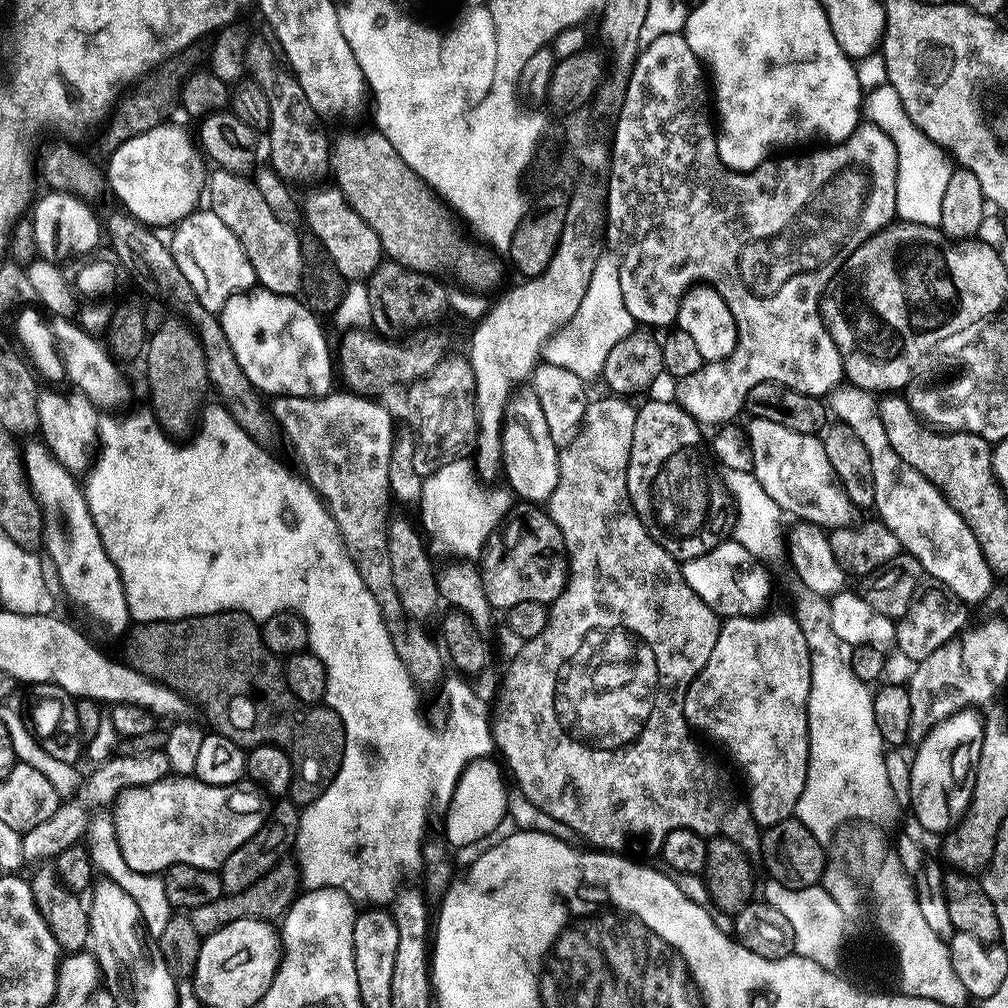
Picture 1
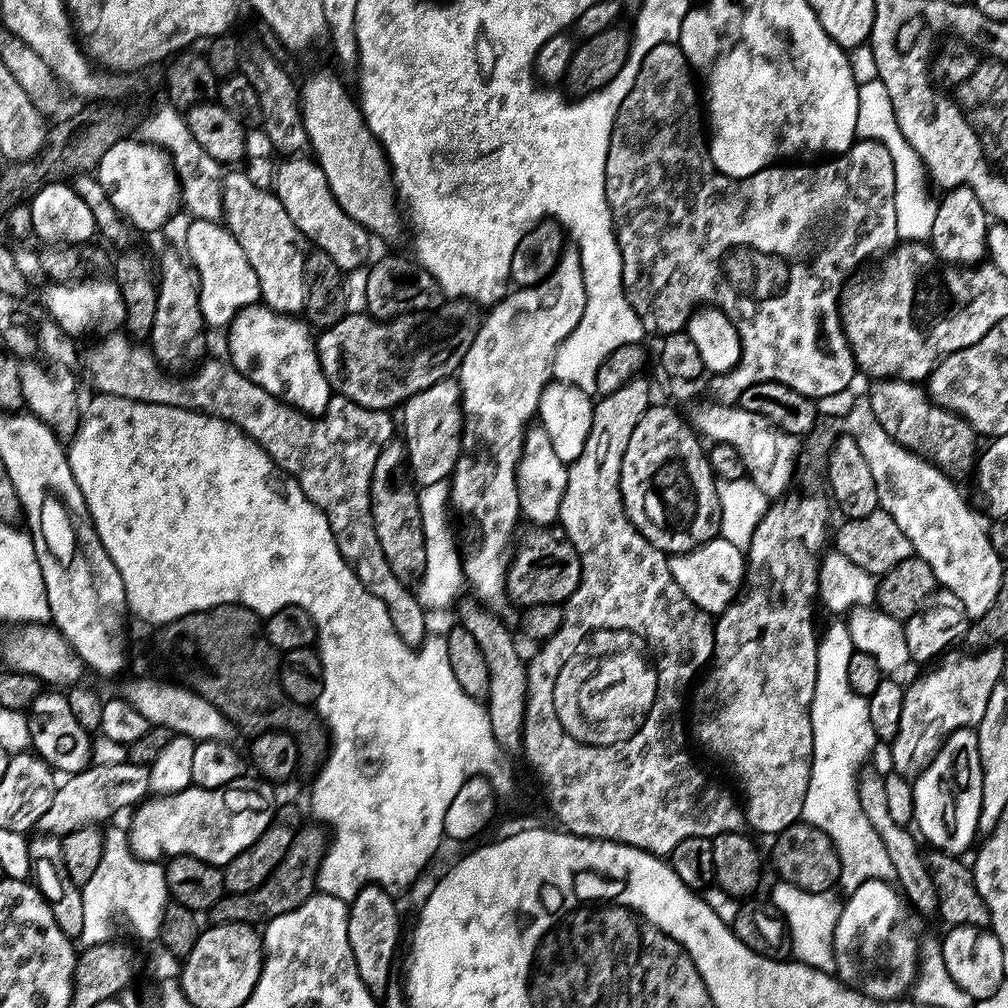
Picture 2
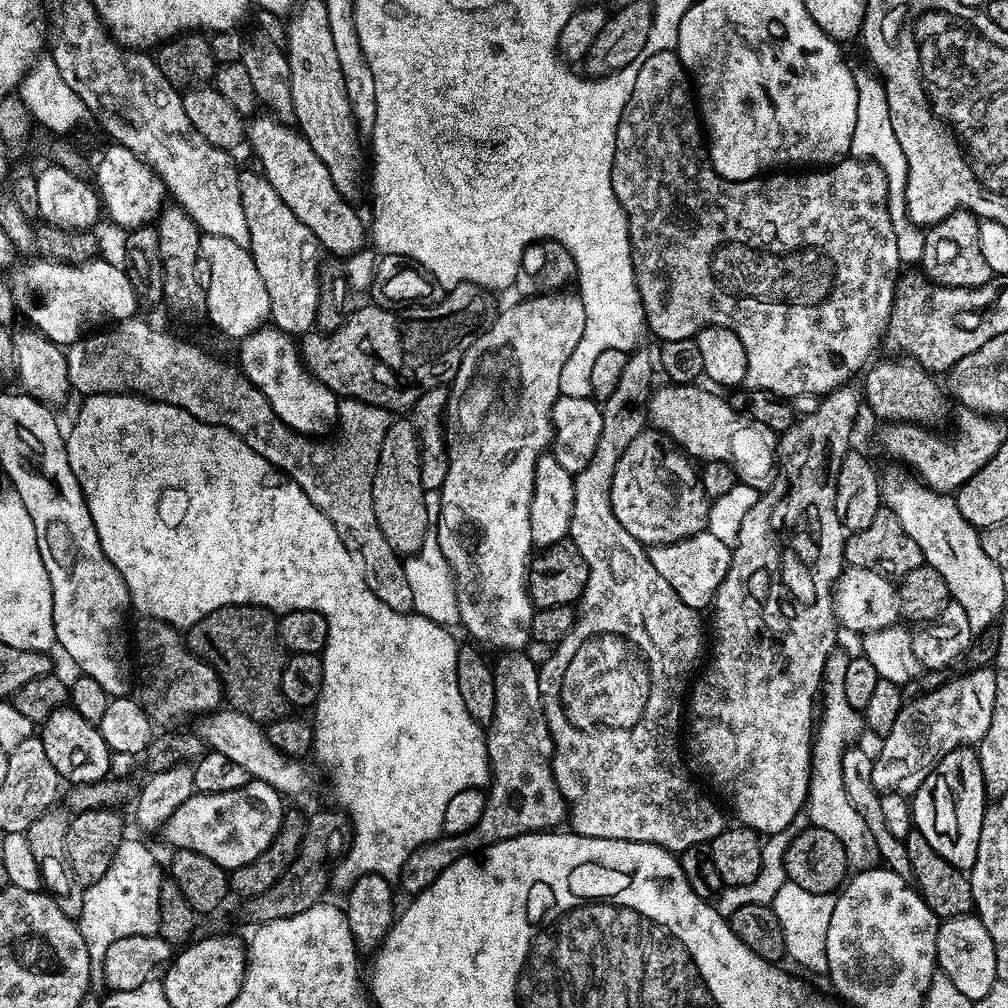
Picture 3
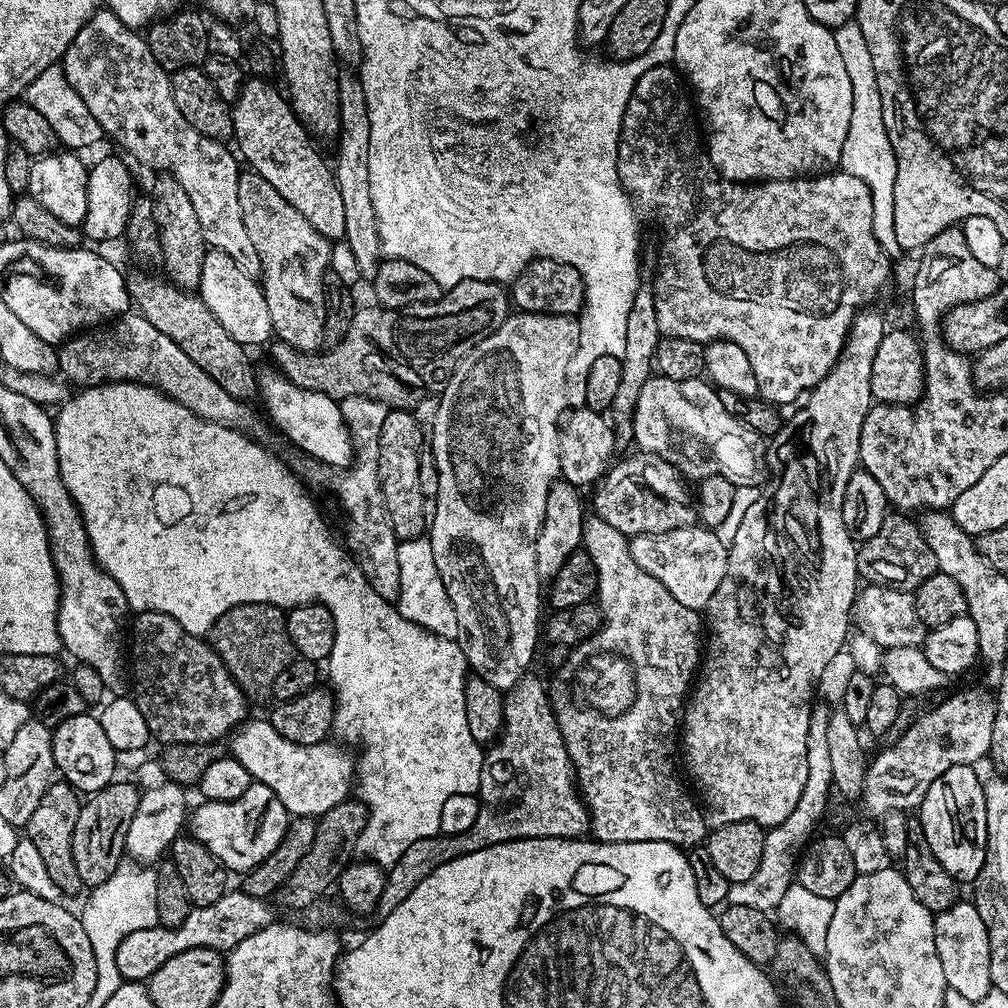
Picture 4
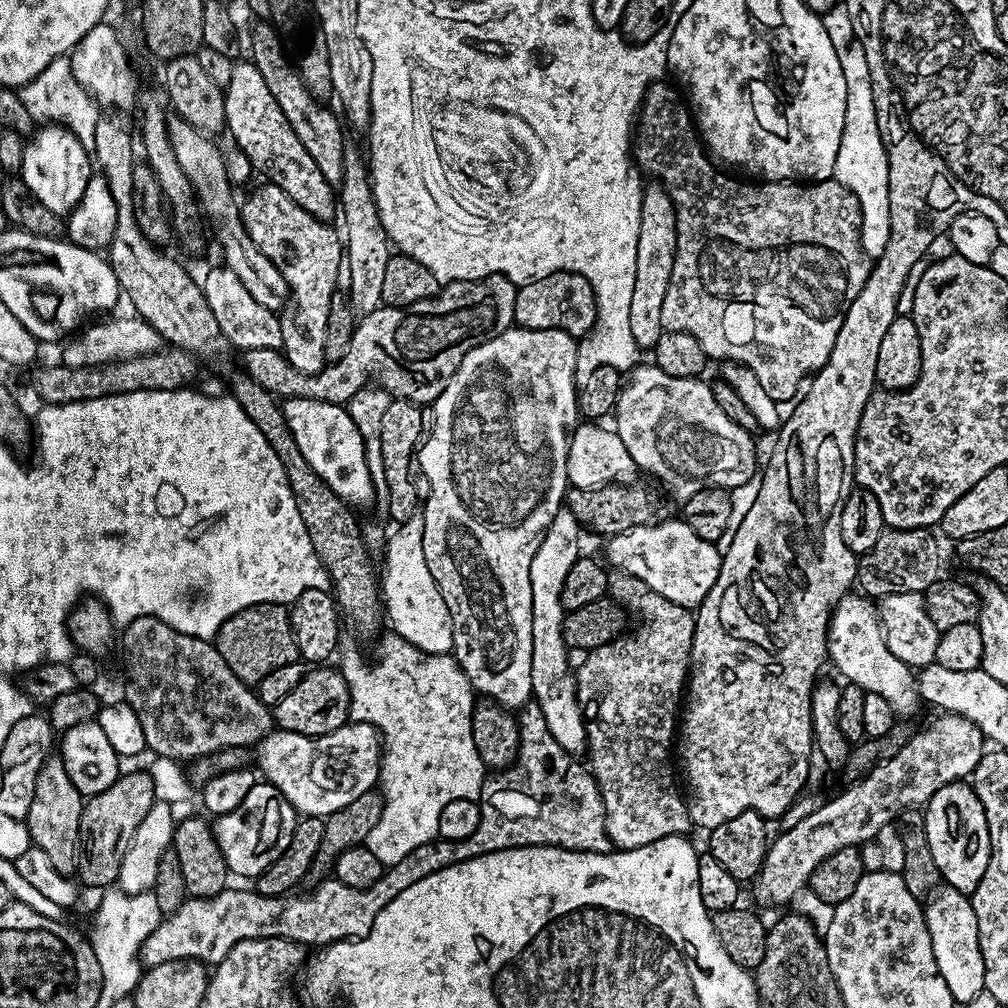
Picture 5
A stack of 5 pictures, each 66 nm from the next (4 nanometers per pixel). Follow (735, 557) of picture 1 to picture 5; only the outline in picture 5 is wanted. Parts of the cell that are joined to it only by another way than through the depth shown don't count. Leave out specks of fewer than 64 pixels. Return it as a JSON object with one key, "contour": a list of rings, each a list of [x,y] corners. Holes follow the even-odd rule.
{"contour":[[[664,518],[654,524],[634,526],[611,537],[607,542],[607,563],[613,569],[646,582],[650,590],[683,608],[695,609],[706,598],[706,594],[710,594],[710,586],[718,582],[721,549],[713,541],[698,538],[698,534],[690,530],[683,518]]]}

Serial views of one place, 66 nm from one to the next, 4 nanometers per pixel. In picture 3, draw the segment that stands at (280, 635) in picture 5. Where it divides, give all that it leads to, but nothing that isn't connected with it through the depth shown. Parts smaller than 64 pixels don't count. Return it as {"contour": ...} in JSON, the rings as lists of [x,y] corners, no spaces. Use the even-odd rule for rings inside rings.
{"contour":[[[231,604],[220,607],[196,626],[187,629],[187,645],[195,656],[203,656],[218,674],[220,685],[235,711],[246,714],[262,726],[280,719],[289,711],[288,699],[282,694],[282,670],[288,657],[280,640],[279,619],[268,608],[256,604]]]}

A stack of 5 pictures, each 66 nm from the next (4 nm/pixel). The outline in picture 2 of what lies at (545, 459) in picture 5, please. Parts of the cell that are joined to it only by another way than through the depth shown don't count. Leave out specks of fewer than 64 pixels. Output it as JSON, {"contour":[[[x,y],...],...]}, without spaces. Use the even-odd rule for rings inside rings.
{"contour":[[[574,246],[565,247],[560,253],[560,261],[556,263],[556,268],[542,282],[538,282],[529,288],[516,288],[509,291],[503,298],[497,299],[496,303],[491,305],[492,312],[483,317],[480,321],[480,329],[470,346],[466,350],[464,360],[460,363],[458,369],[458,379],[460,381],[460,405],[464,411],[464,433],[460,439],[460,457],[454,466],[450,477],[450,504],[460,516],[464,516],[464,544],[462,540],[462,559],[464,561],[464,579],[467,587],[472,587],[471,595],[488,611],[500,614],[507,604],[510,604],[508,594],[508,566],[510,563],[509,552],[513,547],[514,539],[512,535],[516,532],[516,523],[521,523],[520,502],[518,500],[518,490],[516,489],[516,471],[520,465],[520,455],[524,445],[524,436],[529,430],[530,425],[537,419],[540,410],[540,399],[542,390],[553,379],[552,359],[558,350],[558,346],[573,332],[575,328],[581,327],[584,322],[584,311],[586,310],[586,282],[582,278],[582,262],[580,261],[580,251]]]}

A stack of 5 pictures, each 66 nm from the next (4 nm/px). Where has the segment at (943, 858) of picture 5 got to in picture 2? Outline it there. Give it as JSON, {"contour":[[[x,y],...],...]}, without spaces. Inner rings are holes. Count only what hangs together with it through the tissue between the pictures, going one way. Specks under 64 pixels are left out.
{"contour":[[[959,728],[944,737],[932,760],[911,781],[915,827],[920,827],[919,835],[924,835],[935,851],[963,857],[964,851],[977,843],[983,781],[984,767],[980,764],[978,738],[970,728]]]}

